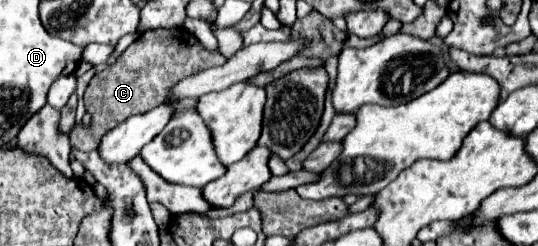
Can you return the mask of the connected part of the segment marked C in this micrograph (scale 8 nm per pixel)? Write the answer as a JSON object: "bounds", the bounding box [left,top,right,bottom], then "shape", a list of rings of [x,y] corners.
{"bounds":[70,28,226,152],"shape":[[[158,28],[144,32],[114,66],[98,72],[88,84],[84,102],[86,112],[92,114],[92,128],[76,124],[70,132],[70,144],[82,152],[98,150],[100,140],[108,130],[132,114],[142,114],[144,110],[148,112],[156,104],[162,104],[168,98],[172,86],[176,86],[180,80],[200,70],[222,66],[224,62],[226,58],[218,50],[206,50],[198,38],[182,28]]]}

